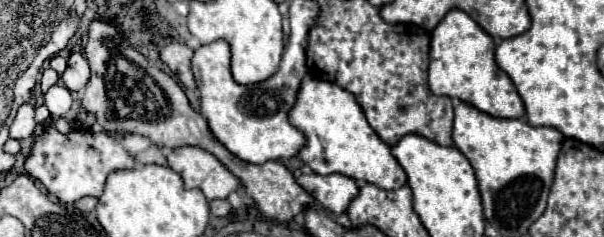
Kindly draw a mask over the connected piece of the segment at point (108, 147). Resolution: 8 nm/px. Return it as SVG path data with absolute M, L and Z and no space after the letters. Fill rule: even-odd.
M47 125L45 131L51 131L51 135L45 133L33 143L33 151L25 161L25 169L65 205L75 205L75 201L87 195L99 197L111 171L127 171L135 167L133 157L123 149L119 139L103 129L75 129L69 135L61 135L53 125Z

